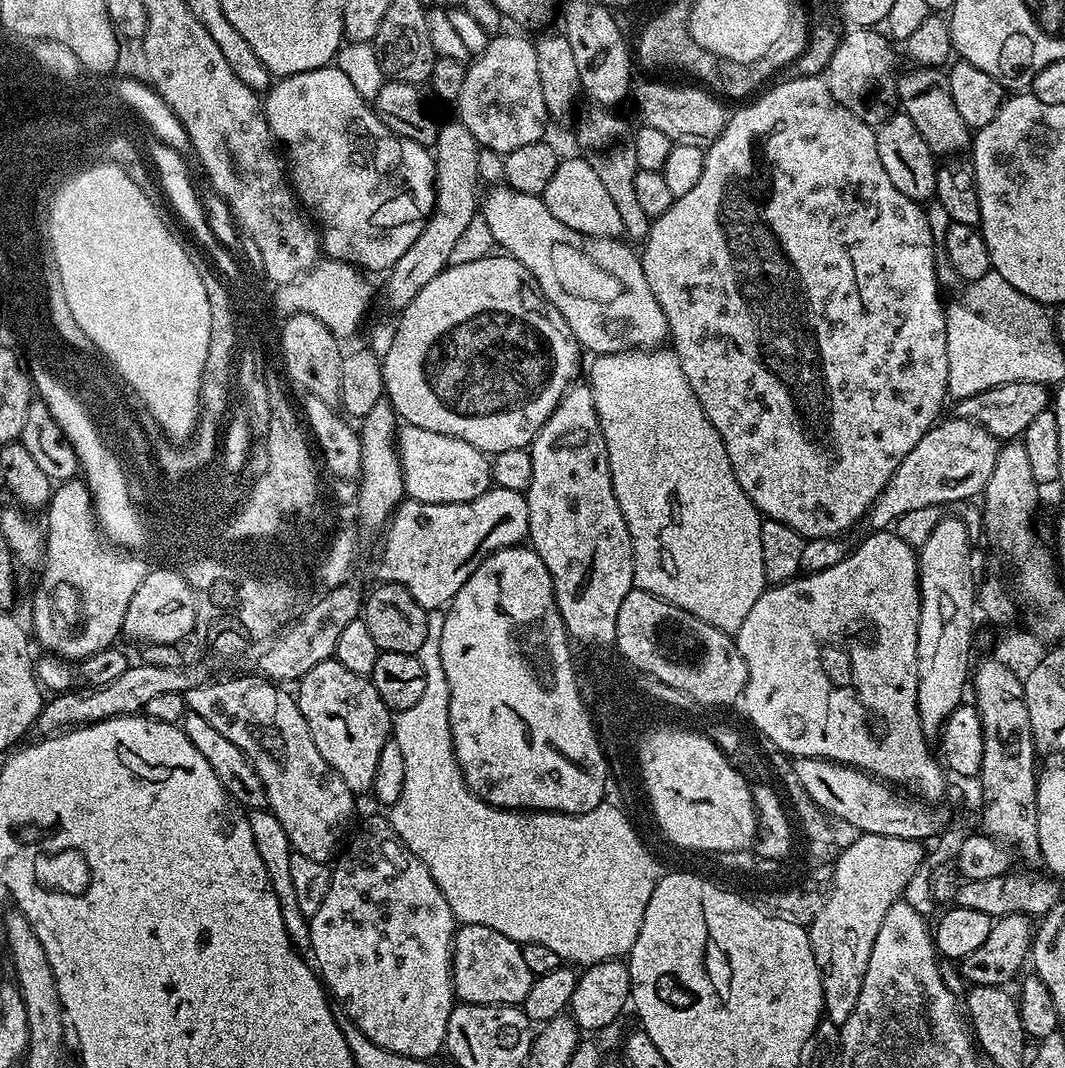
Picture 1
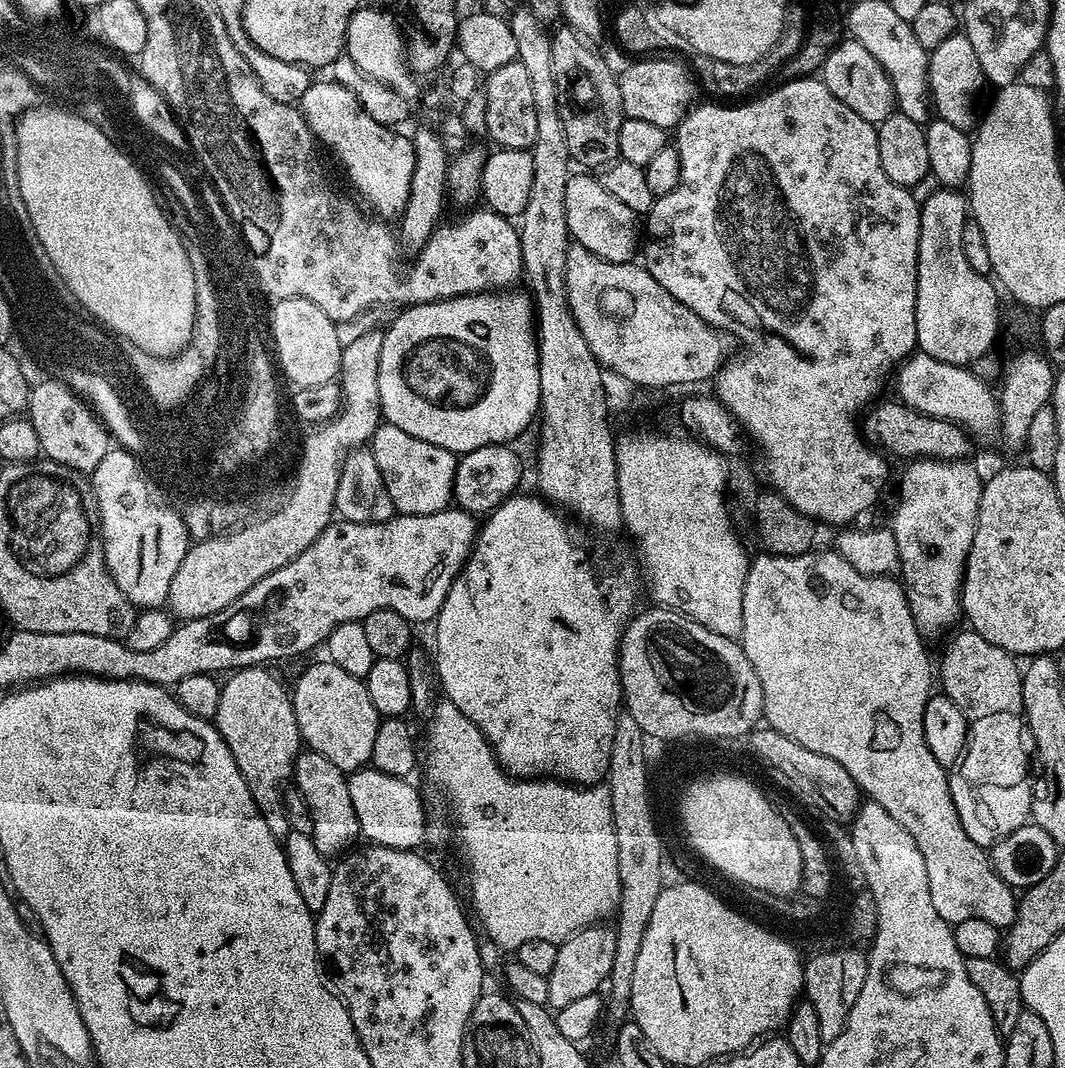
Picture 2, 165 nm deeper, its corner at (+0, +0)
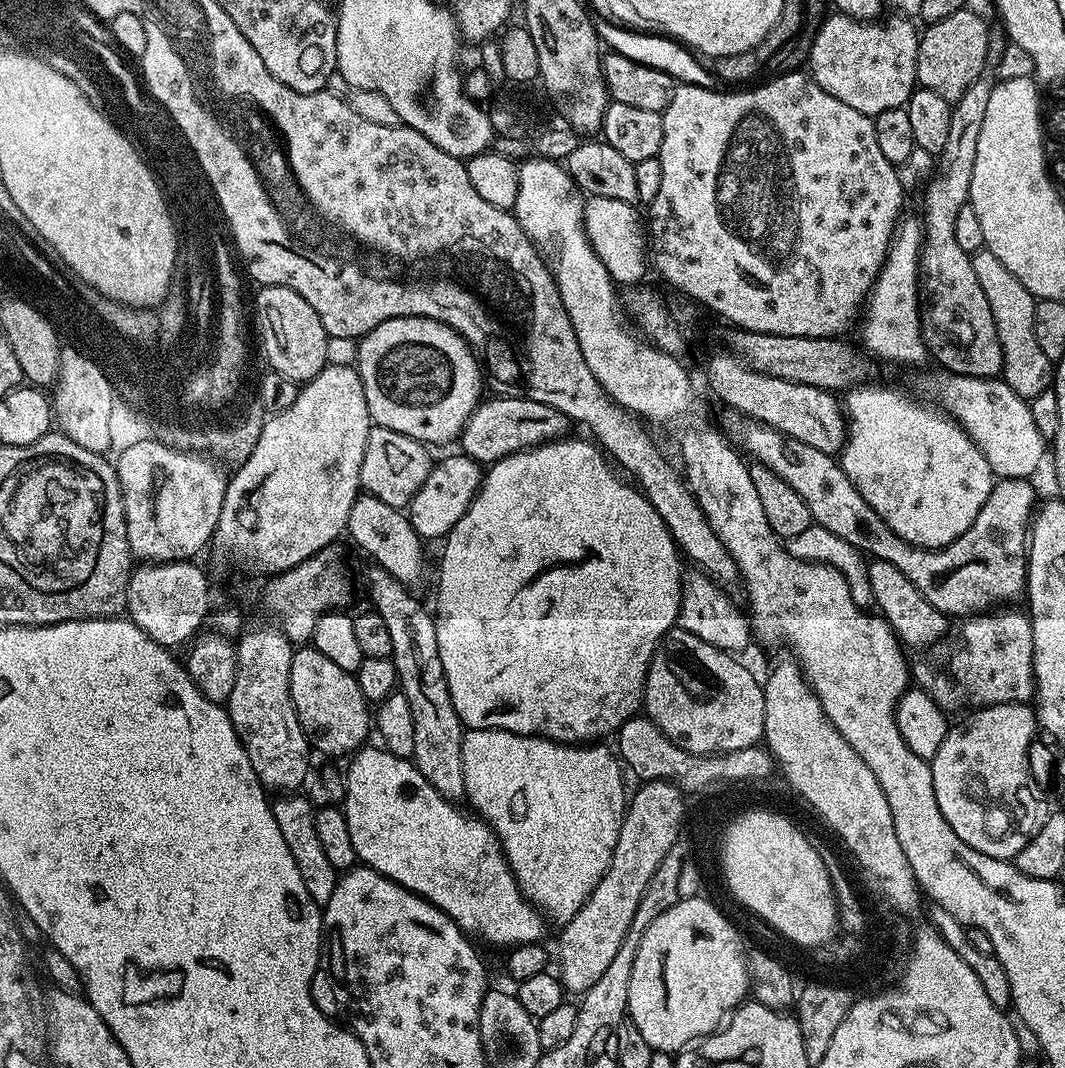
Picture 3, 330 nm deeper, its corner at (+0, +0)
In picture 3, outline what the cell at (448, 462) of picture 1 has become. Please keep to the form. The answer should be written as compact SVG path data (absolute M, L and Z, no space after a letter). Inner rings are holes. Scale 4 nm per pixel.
M373 427L366 438L366 454L362 454L360 487L374 498L382 498L386 506L407 509L408 503L418 494L422 482L430 474L434 460L428 457L429 449L421 441L394 430Z

